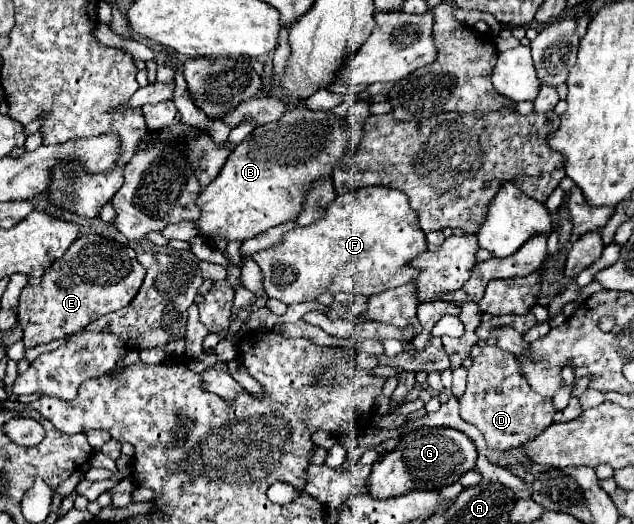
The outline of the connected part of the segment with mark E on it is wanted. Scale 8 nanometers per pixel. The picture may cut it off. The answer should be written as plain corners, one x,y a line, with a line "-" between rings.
98,234
74,240
66,254
46,268
42,282
38,286
26,286
20,294
18,324
24,330
24,346
34,348
38,344
70,336
100,316
126,308
138,294
144,276
146,270
136,260
136,252
130,246
110,242

